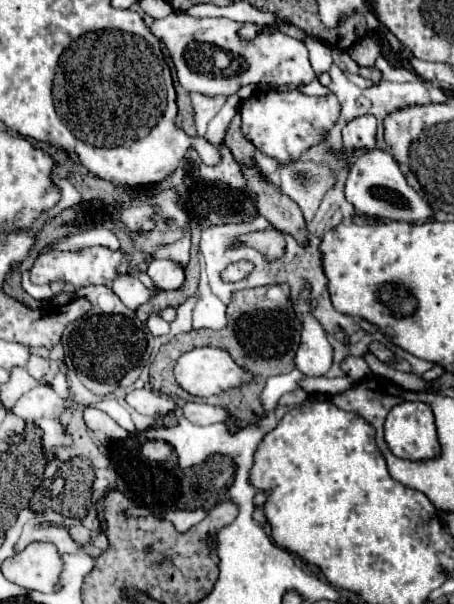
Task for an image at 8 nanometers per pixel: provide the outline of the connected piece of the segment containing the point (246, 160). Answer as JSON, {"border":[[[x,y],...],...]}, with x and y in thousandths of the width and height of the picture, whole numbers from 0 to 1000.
{"border":[[[520,187],[520,194],[511,197],[493,237],[507,247],[507,253],[524,273],[568,276],[559,267],[559,253],[564,253],[559,240],[546,240],[546,233],[537,233],[537,227],[529,227],[529,187]]]}

